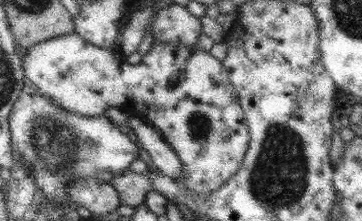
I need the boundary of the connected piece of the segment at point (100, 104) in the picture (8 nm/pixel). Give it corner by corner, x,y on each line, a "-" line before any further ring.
75,31
69,35
63,35
55,37
40,43
37,43
31,48
27,49
27,53
22,57
22,66
25,72
26,82
34,85
39,93
48,97
54,104
61,106
68,112
76,113
83,117
95,117
101,115
108,107
116,107
123,109
131,116
139,116
147,120
154,128
157,128
160,134
164,137
164,140
172,147
174,153
181,160
182,163
182,176
178,180
178,183
182,185
188,191
196,193
196,195
210,195
211,192
217,191
226,181
242,167
242,161
248,150
248,143
250,140
248,123
245,119
244,111
240,106
235,89
229,81
226,69
223,67
221,60
213,57
209,52
200,51
195,47
175,47
175,45
169,45
169,43
153,43
153,47
149,49
149,52
142,56
141,61
132,65
128,62
124,63
122,60
116,58
112,48
100,48
89,44
87,41
77,34

